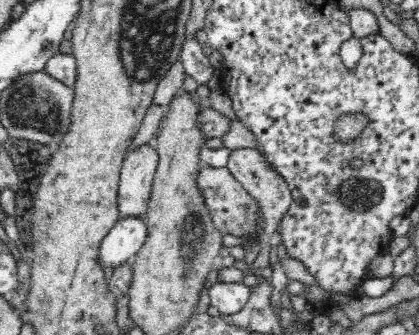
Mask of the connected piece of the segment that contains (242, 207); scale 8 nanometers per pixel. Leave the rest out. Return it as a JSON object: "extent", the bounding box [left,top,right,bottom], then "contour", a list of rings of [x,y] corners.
{"extent":[195,163,261,238],"contour":[[[208,163],[200,164],[195,183],[200,196],[204,199],[208,215],[212,218],[213,226],[219,230],[222,237],[231,234],[235,237],[257,238],[257,219],[261,216],[259,204],[235,179],[227,166],[216,167]]]}

